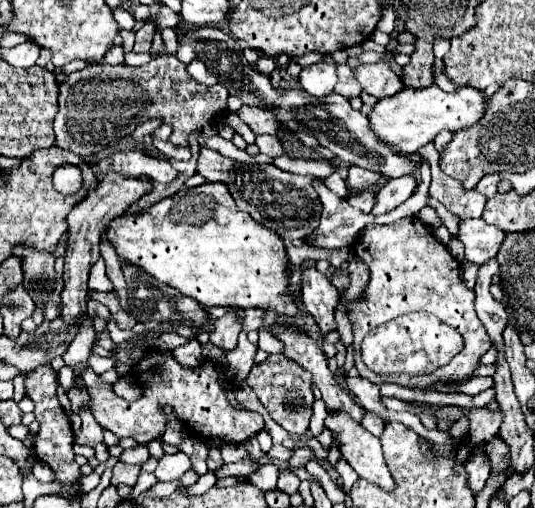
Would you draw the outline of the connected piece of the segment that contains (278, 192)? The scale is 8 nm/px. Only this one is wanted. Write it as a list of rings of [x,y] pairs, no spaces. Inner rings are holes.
[[[200,148],[198,156],[198,174],[208,182],[222,182],[228,186],[236,206],[248,212],[256,222],[274,230],[284,242],[290,242],[290,232],[306,230],[306,216],[320,214],[320,198],[312,188],[312,176],[298,176],[292,172],[282,172],[272,164],[242,164],[232,158],[222,156],[216,150]]]

